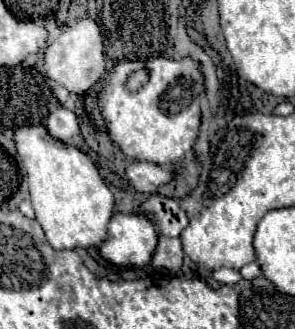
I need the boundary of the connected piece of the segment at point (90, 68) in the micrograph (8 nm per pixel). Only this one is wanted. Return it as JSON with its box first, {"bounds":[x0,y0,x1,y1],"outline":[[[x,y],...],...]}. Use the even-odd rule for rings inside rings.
{"bounds":[43,19,105,95],"outline":[[[79,19],[71,29],[65,29],[61,37],[45,47],[43,67],[47,79],[63,85],[69,93],[83,95],[105,71],[105,47],[99,25],[91,19]]]}

